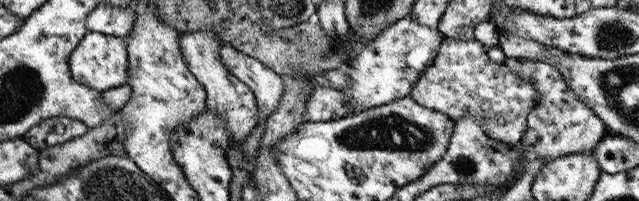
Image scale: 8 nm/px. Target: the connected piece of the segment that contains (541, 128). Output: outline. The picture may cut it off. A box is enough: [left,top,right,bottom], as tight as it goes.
[505,58,608,174]

